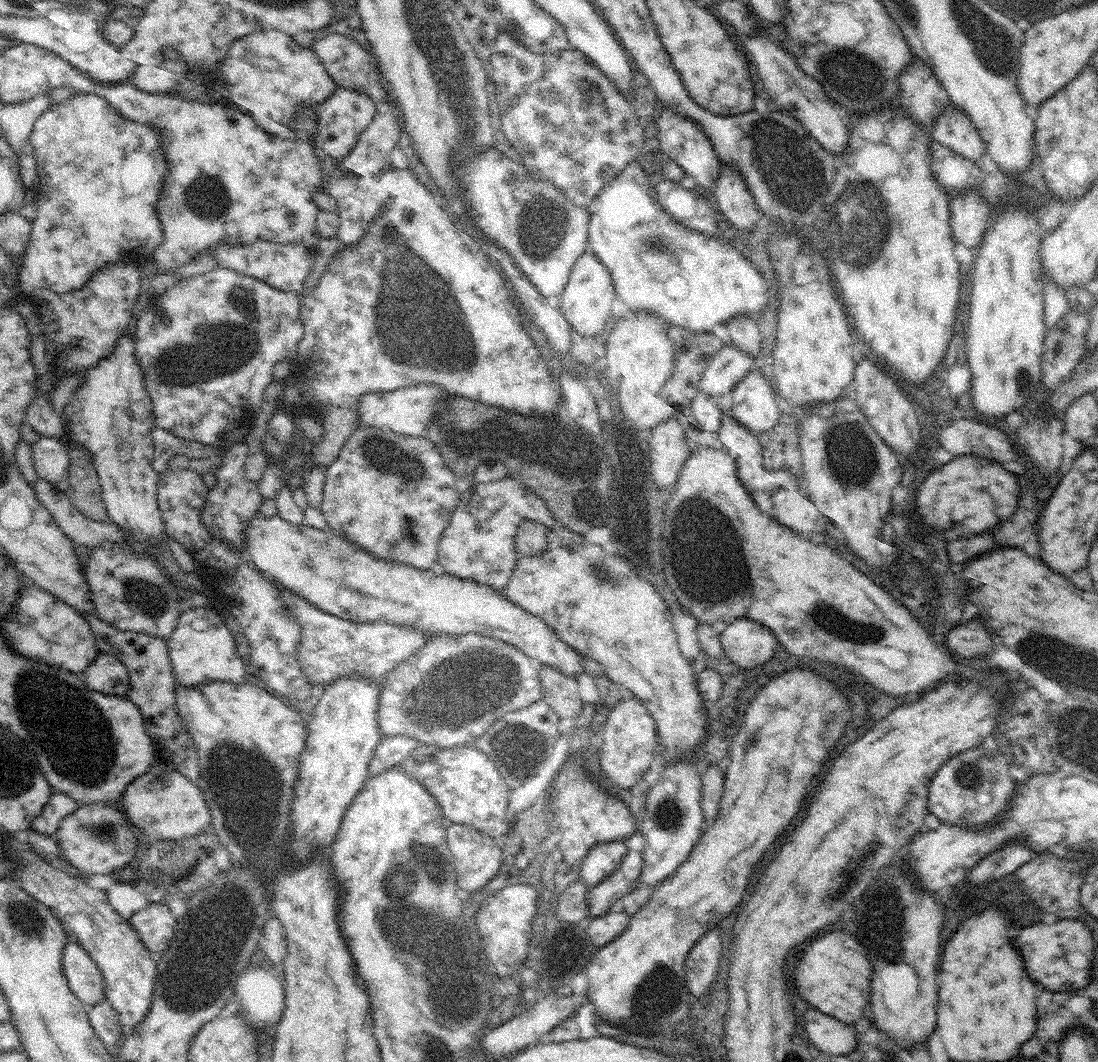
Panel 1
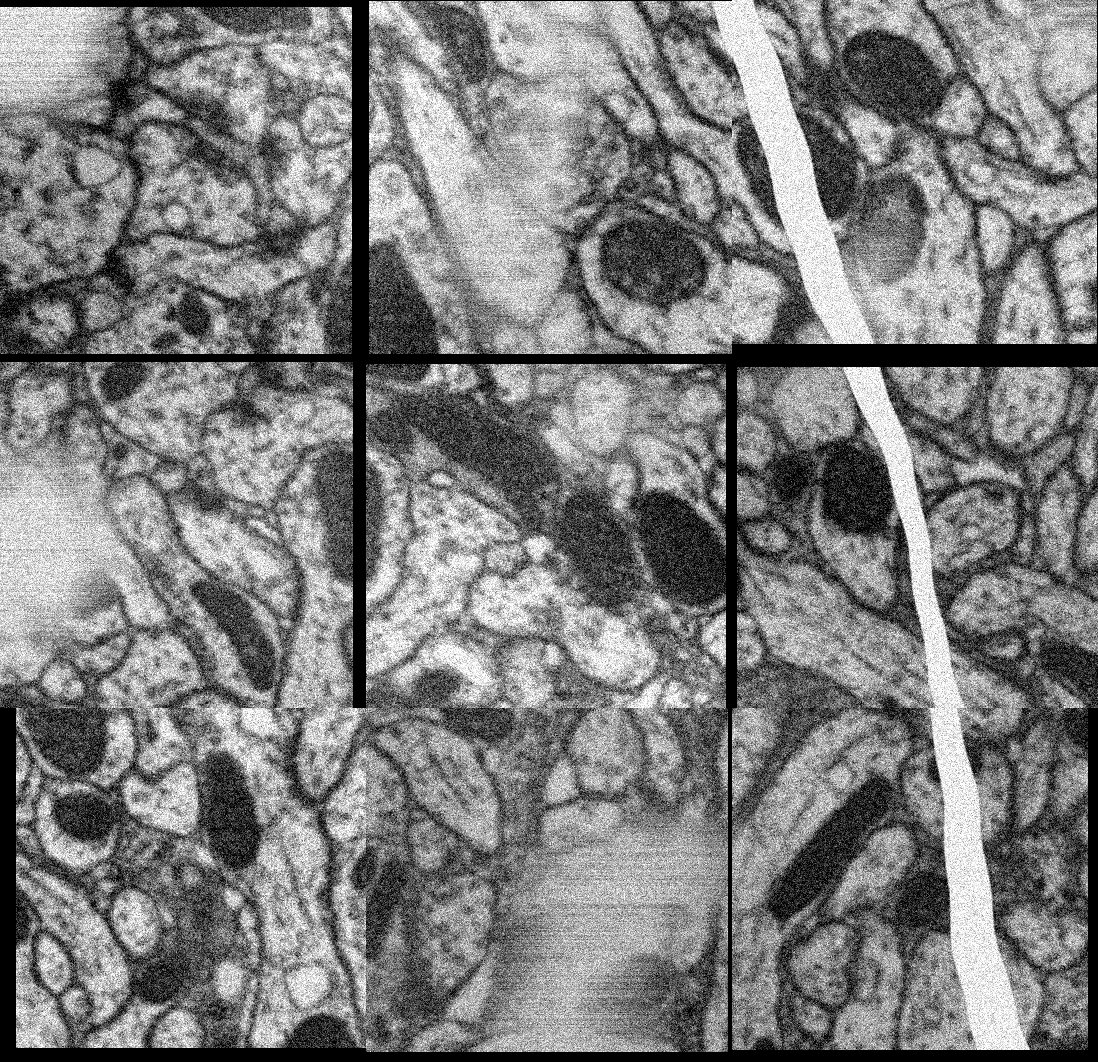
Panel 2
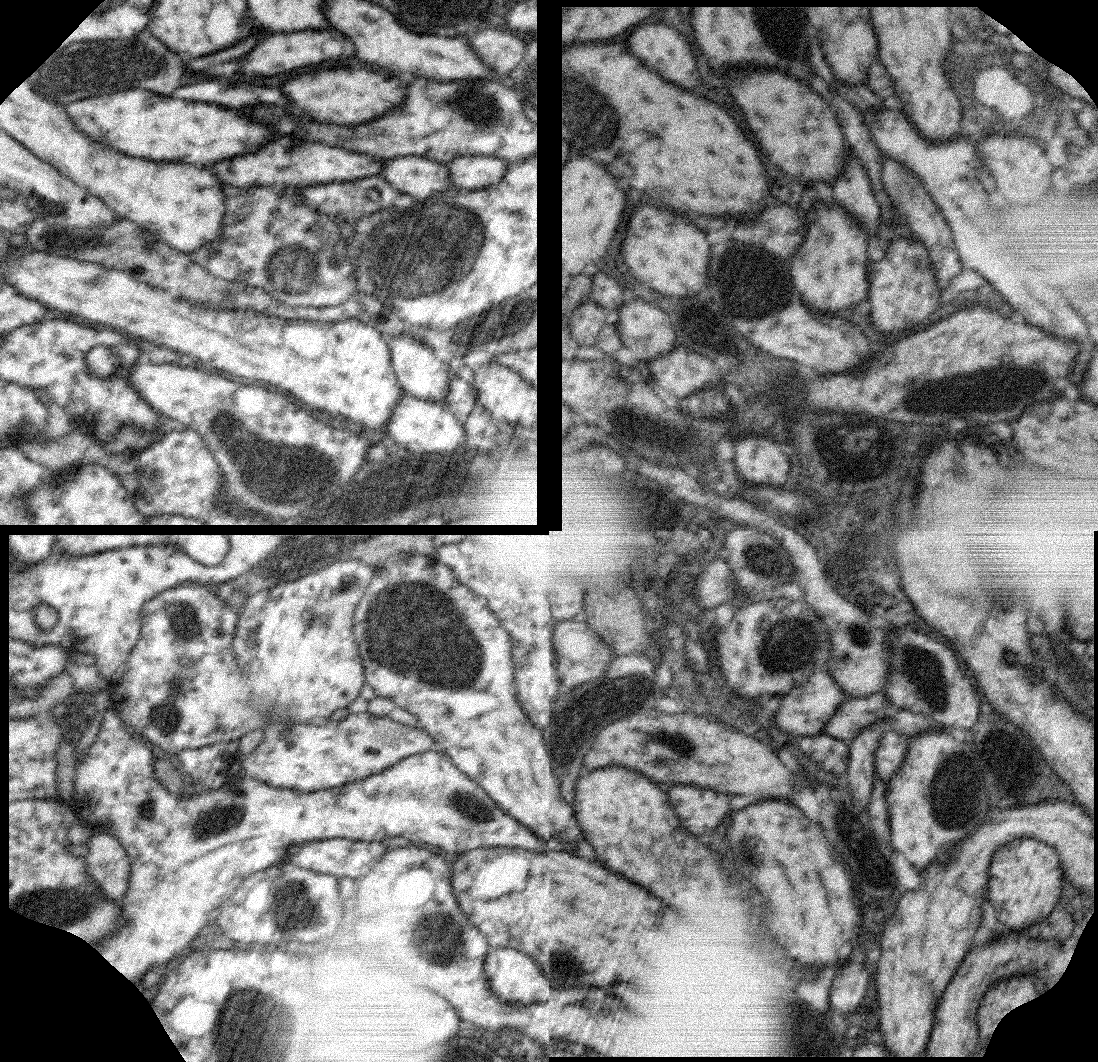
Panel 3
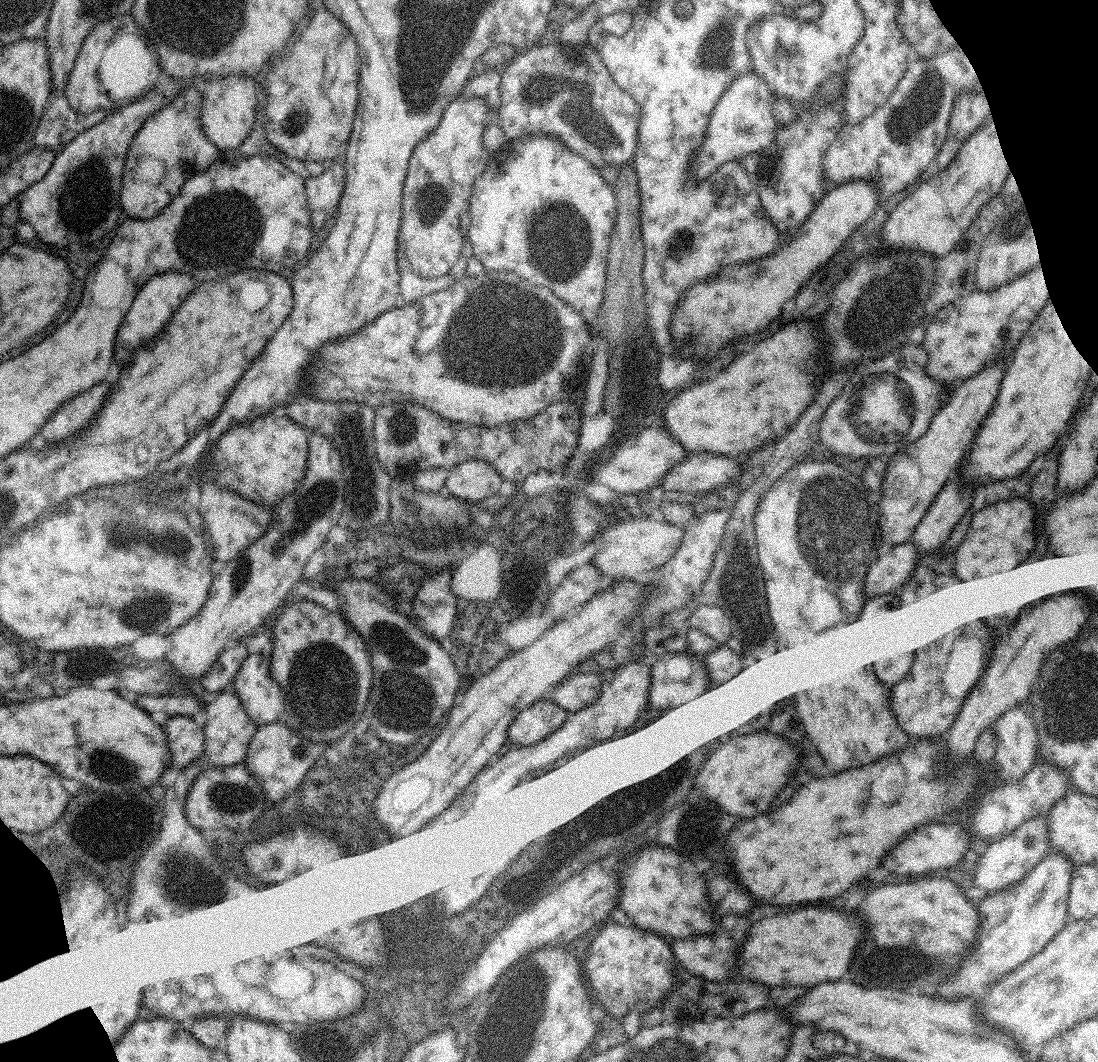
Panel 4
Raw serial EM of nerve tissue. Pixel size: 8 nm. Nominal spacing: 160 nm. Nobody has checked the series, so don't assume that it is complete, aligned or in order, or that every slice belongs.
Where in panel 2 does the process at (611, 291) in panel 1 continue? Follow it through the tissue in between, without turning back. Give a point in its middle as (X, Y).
(565, 333)

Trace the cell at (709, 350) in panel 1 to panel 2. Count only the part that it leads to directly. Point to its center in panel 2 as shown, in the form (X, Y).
(655, 412)

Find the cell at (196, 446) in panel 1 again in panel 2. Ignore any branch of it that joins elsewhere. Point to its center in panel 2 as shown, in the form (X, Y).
(124, 458)

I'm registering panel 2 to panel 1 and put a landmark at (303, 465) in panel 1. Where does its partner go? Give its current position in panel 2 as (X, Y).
(259, 471)

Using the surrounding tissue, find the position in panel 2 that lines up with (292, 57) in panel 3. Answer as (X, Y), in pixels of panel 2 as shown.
(702, 37)

